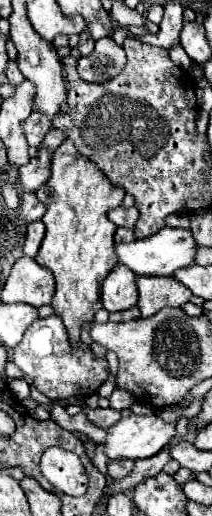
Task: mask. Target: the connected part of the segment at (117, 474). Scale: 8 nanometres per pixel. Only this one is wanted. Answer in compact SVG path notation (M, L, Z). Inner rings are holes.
M110 460L108 462L108 474L116 480L128 476L134 468L134 460Z

